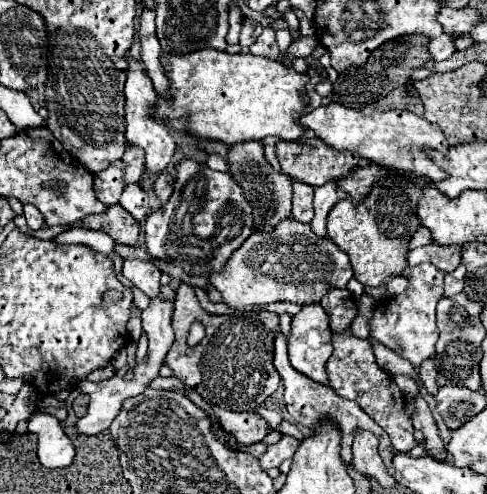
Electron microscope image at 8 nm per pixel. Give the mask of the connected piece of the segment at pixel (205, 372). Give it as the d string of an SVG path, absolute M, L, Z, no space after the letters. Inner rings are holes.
M183 283L177 289L177 309L175 309L175 315L173 315L175 343L165 357L165 365L173 371L173 375L181 383L195 389L207 403L227 407L227 409L233 409L233 411L253 411L255 407L263 405L263 401L279 387L279 381L281 381L277 369L273 367L273 341L275 341L273 333L277 329L279 329L279 317L275 313L269 313L269 311L239 311L239 313L233 313L233 315L207 313L207 311L201 309L193 287ZM195 319L205 323L207 337L205 337L205 341L199 343L197 349L189 349L187 347L187 333L189 333L189 327Z

